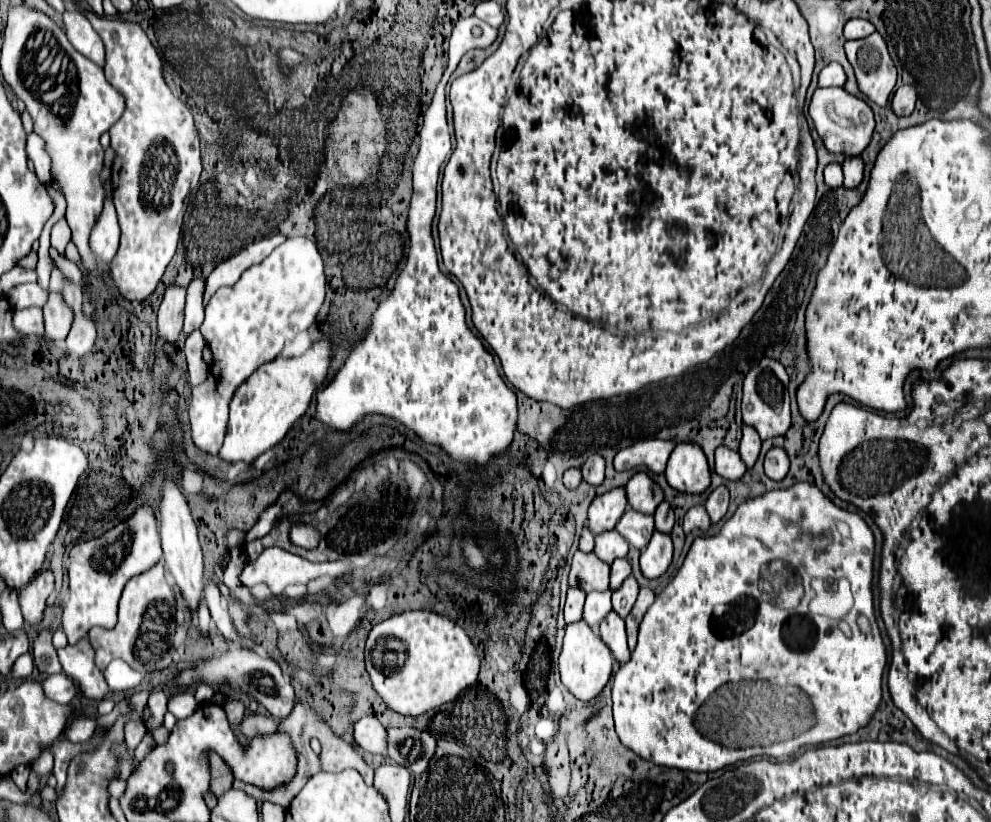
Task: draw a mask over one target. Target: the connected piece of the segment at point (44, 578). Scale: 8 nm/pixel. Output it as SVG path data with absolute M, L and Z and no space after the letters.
M51 569L41 571L33 581L29 581L29 585L25 585L19 591L19 603L21 603L21 611L25 621L29 623L37 623L43 619L43 611L45 611L45 601L49 597L49 593L53 591L53 573Z

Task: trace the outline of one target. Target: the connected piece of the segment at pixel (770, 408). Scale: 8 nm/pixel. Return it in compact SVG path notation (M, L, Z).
M769 357L761 359L761 363L755 365L743 381L743 423L751 425L759 433L761 441L785 435L791 425L787 383L789 383L789 377L785 367L779 361Z

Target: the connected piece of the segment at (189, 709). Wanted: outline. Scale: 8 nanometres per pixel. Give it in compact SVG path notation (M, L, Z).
M177 691L171 699L169 699L169 711L177 717L177 719L187 719L195 713L195 709L199 707L199 703L195 701L191 691Z

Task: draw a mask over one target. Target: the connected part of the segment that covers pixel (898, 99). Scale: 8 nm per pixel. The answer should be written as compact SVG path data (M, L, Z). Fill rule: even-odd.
M903 85L895 91L893 101L891 101L891 109L895 115L911 115L915 109L915 101L917 101L917 93L911 85Z

